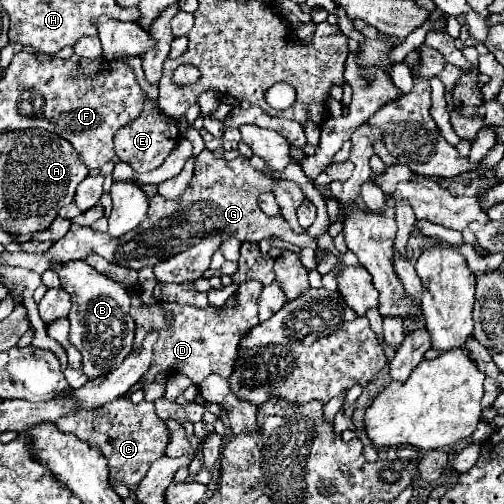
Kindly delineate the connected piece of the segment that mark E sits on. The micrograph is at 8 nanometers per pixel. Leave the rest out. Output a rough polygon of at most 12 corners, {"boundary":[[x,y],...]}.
{"boundary":[[145,98],[113,138],[135,172],[159,168],[181,140],[177,122]]}

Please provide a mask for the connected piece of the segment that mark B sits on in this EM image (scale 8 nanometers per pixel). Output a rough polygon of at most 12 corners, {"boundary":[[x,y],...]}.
{"boundary":[[81,260],[53,264],[89,380],[133,348],[127,290]]}

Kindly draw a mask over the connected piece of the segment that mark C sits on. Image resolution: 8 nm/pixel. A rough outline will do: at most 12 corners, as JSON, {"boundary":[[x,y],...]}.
{"boundary":[[117,398],[57,420],[137,488],[171,440],[147,400]]}

